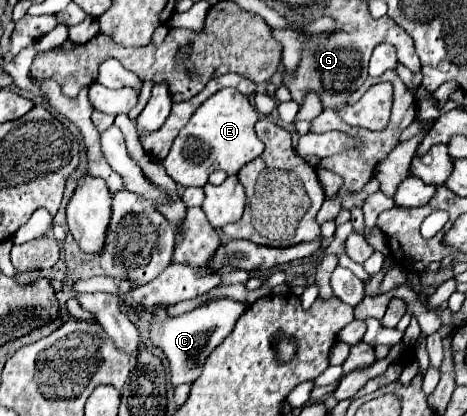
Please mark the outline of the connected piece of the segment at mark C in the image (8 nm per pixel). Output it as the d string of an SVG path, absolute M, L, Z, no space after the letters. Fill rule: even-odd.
M212 299L196 307L194 311L178 315L178 317L168 317L164 309L158 309L154 313L154 325L150 329L150 339L152 339L152 345L160 347L164 355L168 357L170 373L172 373L170 381L174 387L180 383L196 381L206 357L232 333L238 317L242 317L246 309L248 309L246 303L238 303L232 299Z

